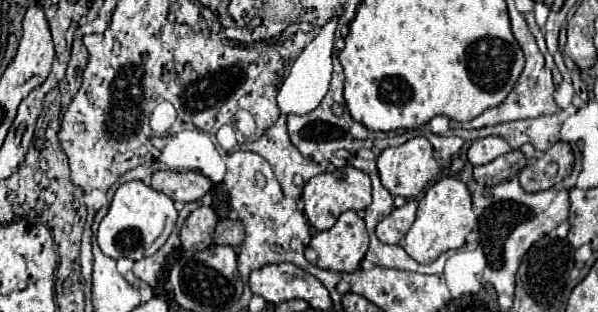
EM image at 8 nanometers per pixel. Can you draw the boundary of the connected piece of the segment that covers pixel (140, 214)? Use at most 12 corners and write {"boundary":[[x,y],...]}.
{"boundary":[[141,181],[117,189],[97,243],[139,261],[165,245],[177,209]]}

